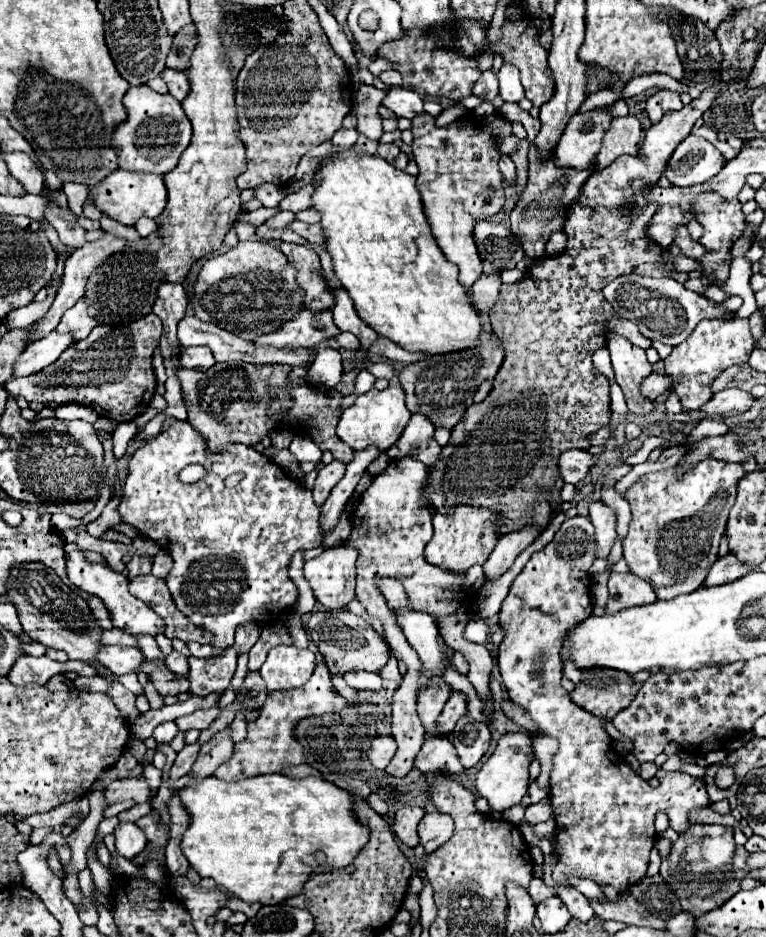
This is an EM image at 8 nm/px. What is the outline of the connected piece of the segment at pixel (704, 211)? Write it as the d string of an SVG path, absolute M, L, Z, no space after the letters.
M714 192L698 196L696 202L694 202L696 218L704 226L704 236L700 238L700 244L706 248L706 256L698 258L698 264L702 266L702 276L710 278L712 286L722 286L726 282L730 262L732 262L730 248L742 236L742 232L746 228L746 216L742 214L740 208L742 208L742 204L738 200L722 200Z

